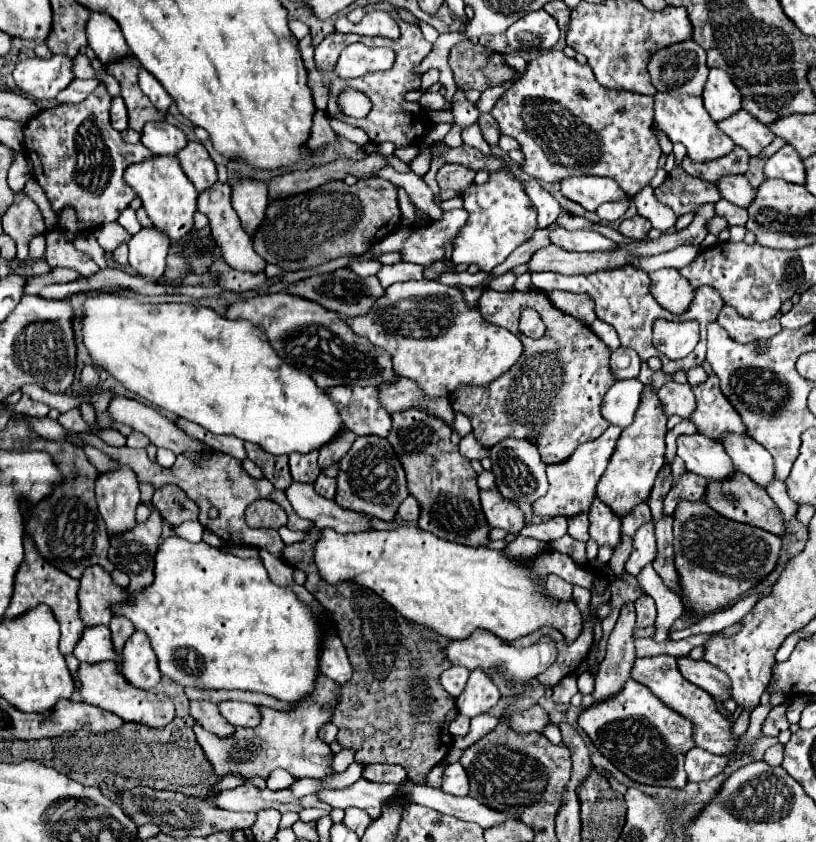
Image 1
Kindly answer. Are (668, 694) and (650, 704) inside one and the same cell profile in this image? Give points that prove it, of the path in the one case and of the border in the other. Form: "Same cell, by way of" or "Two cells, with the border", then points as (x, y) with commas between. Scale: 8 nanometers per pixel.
Two cells, with the border (631, 678), (648, 687), (664, 705), (692, 721), (694, 724), (693, 738), (697, 746)

